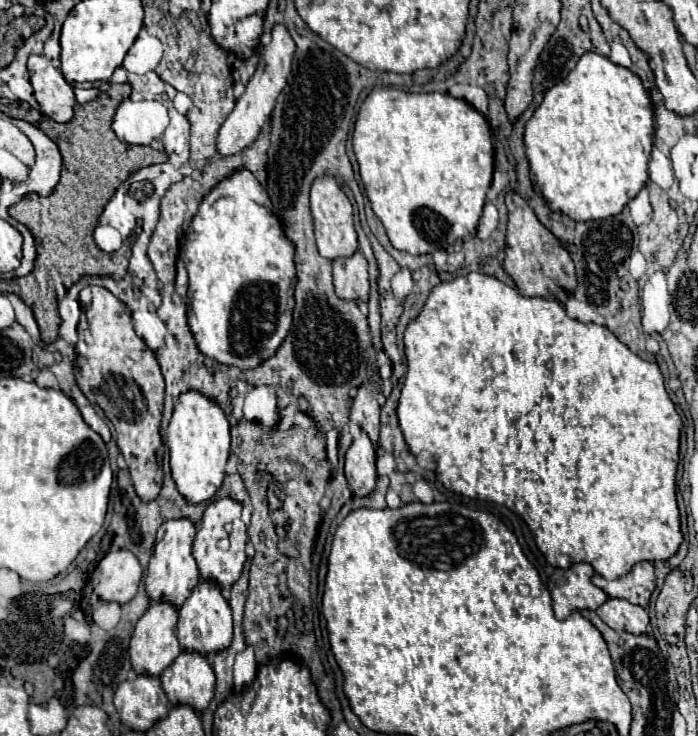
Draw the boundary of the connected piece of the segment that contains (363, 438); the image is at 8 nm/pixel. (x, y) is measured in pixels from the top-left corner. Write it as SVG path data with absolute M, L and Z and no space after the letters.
M361 432L361 436L353 440L351 448L345 454L345 476L355 496L369 496L375 490L375 462L377 458L371 440L365 432Z

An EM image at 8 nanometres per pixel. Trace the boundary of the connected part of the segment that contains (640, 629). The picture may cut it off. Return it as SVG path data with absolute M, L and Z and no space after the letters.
M609 598L597 608L597 616L617 632L643 634L649 626L649 612L621 598Z

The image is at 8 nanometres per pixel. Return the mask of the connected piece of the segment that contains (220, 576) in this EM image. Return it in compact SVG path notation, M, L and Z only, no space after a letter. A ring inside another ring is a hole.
M219 498L215 502L209 502L205 512L203 512L203 518L201 518L201 526L197 530L197 536L195 536L195 542L193 542L193 556L199 564L199 572L201 572L201 578L213 578L217 580L217 584L221 588L225 586L231 586L239 576L241 576L241 570L243 570L243 564L247 560L247 554L245 554L245 544L247 544L247 524L241 520L241 502L233 500L233 498ZM223 524L231 524L231 544L227 550L221 550L217 548L217 540L221 536L225 536L223 532Z

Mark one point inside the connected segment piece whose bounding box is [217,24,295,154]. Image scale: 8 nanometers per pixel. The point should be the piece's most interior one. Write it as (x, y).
(253, 109)

